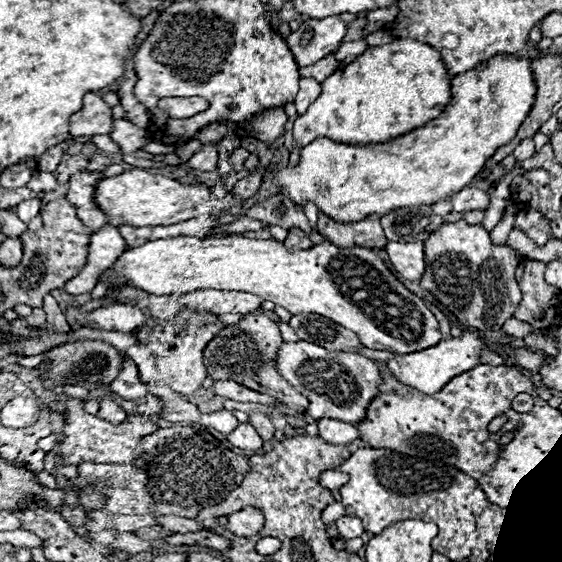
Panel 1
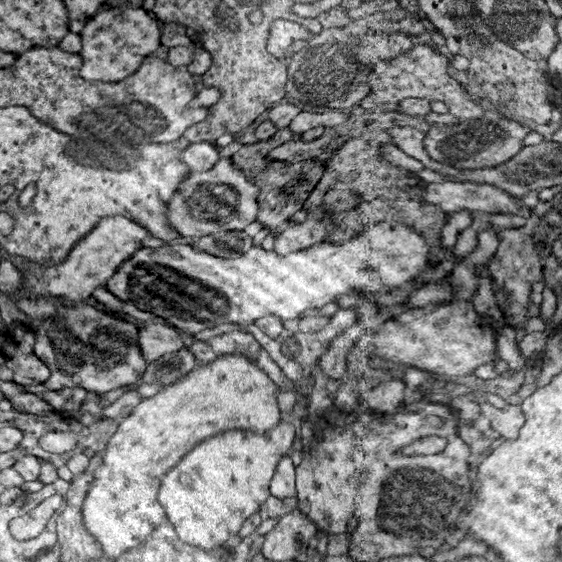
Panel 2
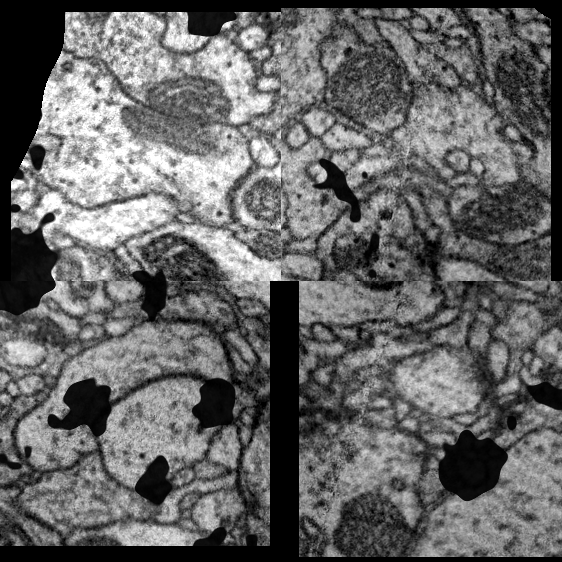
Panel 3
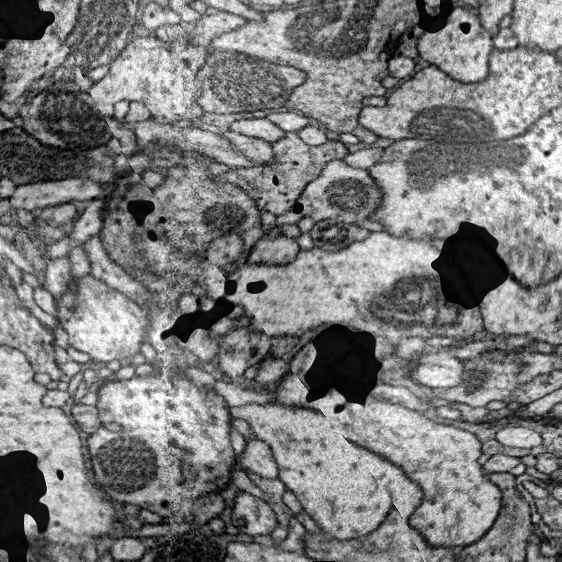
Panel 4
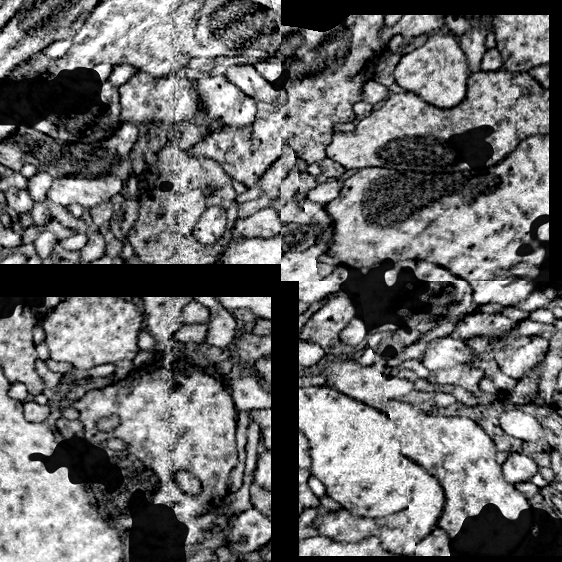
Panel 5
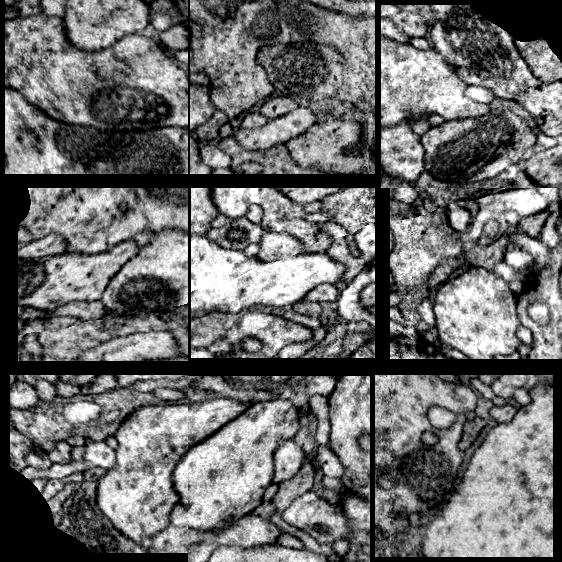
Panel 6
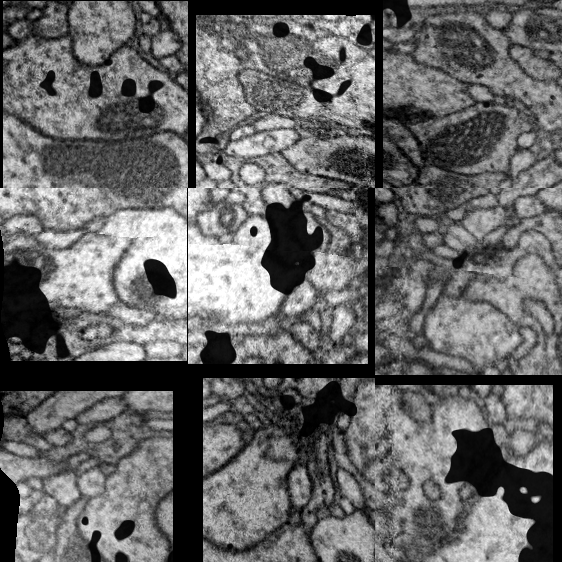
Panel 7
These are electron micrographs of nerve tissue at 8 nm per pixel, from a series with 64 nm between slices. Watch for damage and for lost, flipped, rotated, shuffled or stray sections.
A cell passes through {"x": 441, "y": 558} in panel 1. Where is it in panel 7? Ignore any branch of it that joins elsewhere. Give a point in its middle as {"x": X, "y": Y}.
{"x": 21, "y": 29}

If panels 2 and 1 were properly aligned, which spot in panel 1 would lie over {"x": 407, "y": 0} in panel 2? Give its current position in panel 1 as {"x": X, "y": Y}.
{"x": 67, "y": 513}

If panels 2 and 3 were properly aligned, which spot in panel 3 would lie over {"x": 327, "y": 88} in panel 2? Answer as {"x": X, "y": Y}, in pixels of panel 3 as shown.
{"x": 367, "y": 102}

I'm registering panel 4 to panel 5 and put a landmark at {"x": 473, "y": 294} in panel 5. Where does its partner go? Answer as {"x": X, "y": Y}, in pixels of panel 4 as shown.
{"x": 486, "y": 323}

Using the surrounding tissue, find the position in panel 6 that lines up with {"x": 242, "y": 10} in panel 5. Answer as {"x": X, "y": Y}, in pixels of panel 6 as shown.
{"x": 306, "y": 50}

